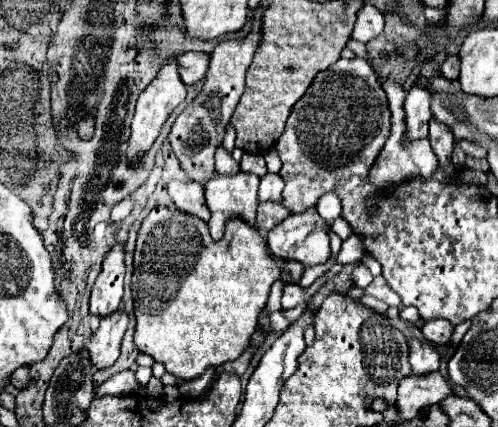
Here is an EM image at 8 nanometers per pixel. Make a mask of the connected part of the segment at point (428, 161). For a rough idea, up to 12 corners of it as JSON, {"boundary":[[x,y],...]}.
{"boundary":[[380,80],[392,128],[368,172],[374,186],[430,178],[438,158],[428,140],[402,144],[404,92]]}

